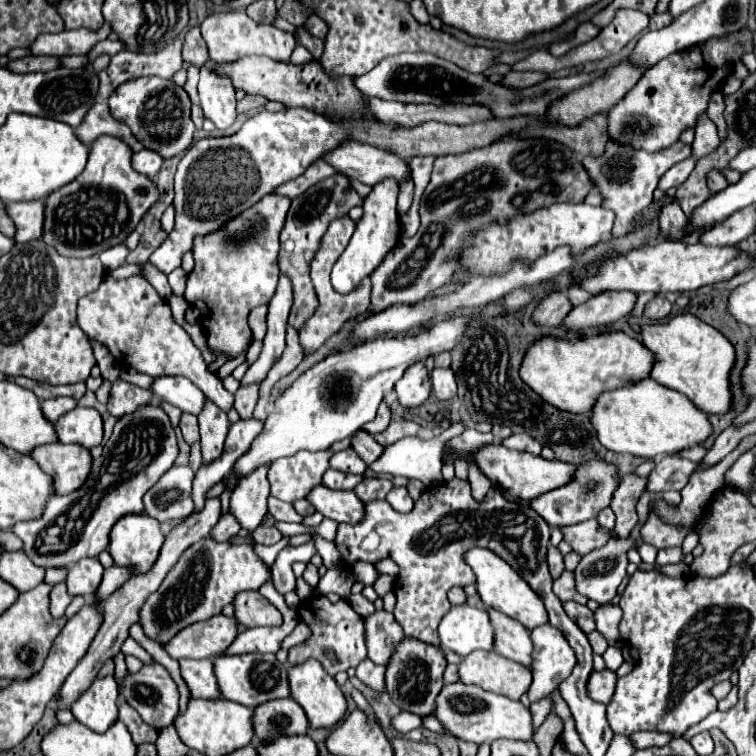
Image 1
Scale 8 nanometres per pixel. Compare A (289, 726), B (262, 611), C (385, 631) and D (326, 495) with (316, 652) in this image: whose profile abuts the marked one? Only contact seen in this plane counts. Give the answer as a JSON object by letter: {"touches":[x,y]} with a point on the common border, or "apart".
{"A":"apart","B":"apart","C":{"touches":[364,637]},"D":"apart"}

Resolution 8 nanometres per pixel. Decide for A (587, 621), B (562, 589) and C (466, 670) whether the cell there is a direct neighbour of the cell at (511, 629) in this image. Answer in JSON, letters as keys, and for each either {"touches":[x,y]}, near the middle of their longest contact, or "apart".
{"A":"apart","B":"apart","C":{"touches":[510,659]}}

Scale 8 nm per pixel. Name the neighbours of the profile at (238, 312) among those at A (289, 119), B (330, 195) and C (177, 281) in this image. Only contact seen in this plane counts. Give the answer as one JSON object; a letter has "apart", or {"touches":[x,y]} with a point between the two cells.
{"A":{"touches":[227,220]},"B":{"touches":[279,236]},"C":{"touches":[186,284]}}

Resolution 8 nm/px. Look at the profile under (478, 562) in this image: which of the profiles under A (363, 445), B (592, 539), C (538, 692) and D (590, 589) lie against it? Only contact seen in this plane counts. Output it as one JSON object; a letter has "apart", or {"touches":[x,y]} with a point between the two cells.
{"A":"apart","B":"apart","C":{"touches":[539,625]},"D":"apart"}

